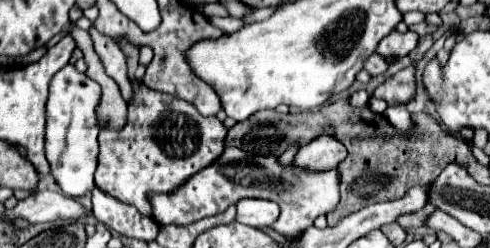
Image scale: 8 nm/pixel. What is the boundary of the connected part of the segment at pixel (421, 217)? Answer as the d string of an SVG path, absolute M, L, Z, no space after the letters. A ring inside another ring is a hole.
M427 205L427 207L423 207L421 211L417 211L417 213L409 213L409 215L401 215L399 219L397 219L397 223L405 229L405 231L415 231L417 227L425 227L425 221L429 219L429 215L435 211L435 207L433 205Z

